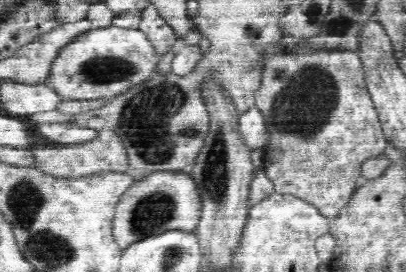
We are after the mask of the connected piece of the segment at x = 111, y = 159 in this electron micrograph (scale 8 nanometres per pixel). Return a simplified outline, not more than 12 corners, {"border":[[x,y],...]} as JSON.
{"border":[[113,130],[93,142],[35,148],[37,169],[53,177],[129,170]]}

